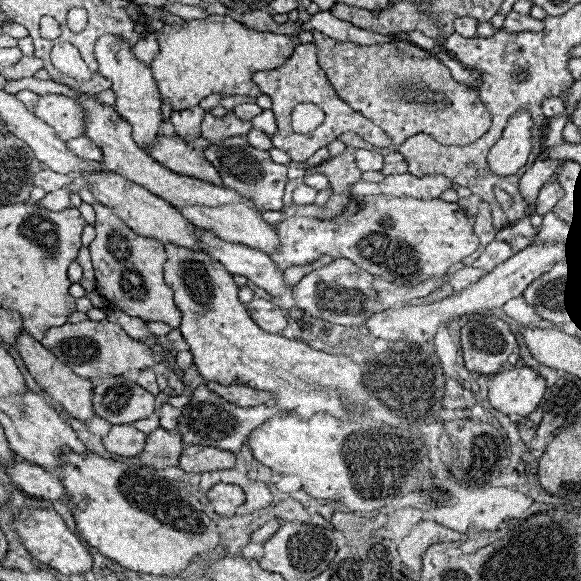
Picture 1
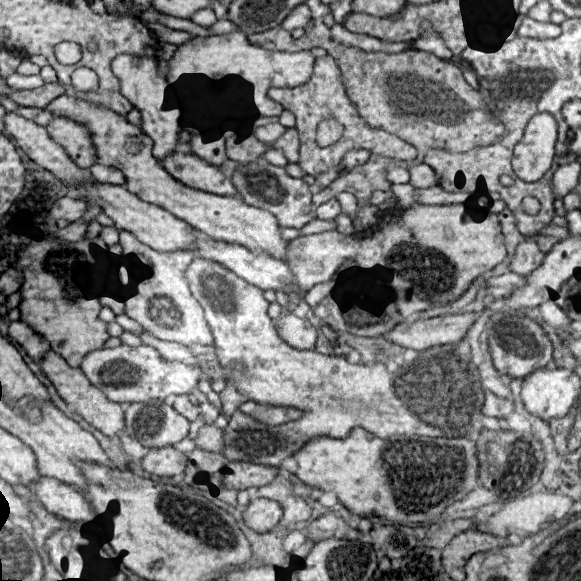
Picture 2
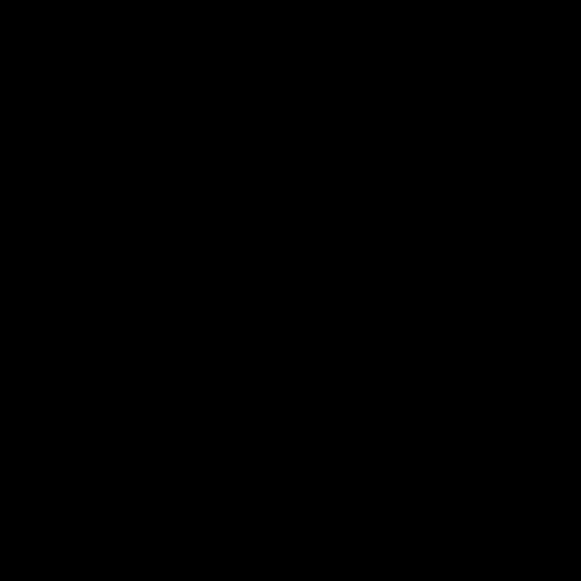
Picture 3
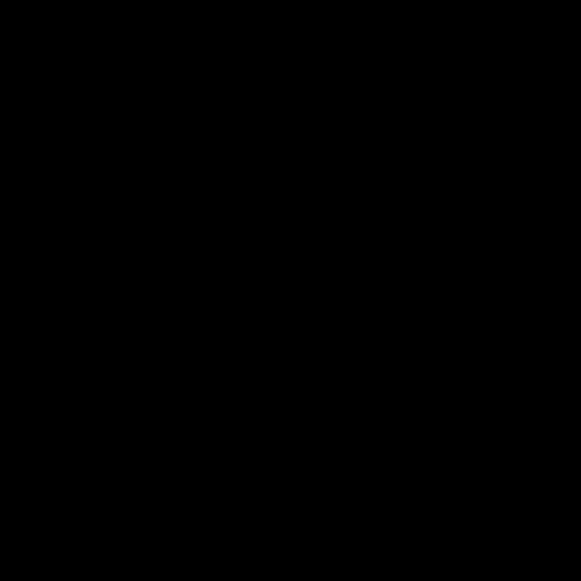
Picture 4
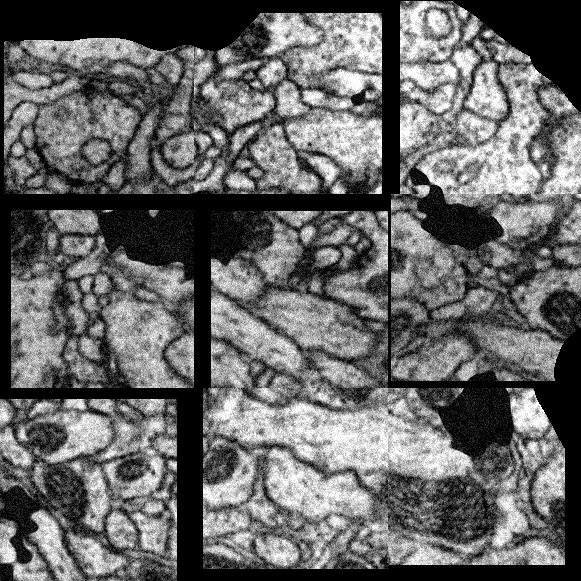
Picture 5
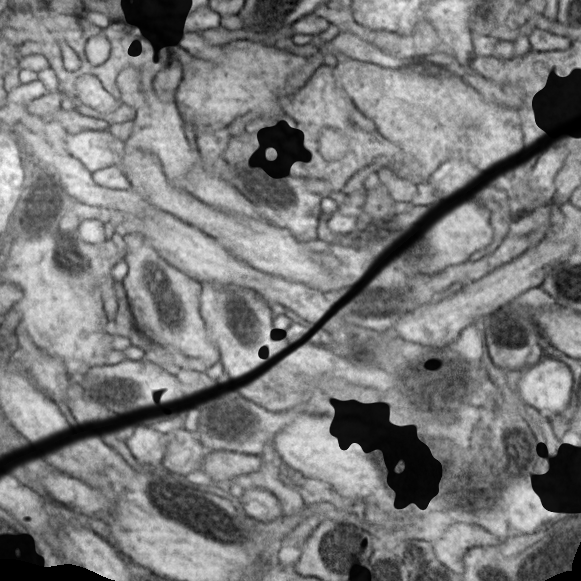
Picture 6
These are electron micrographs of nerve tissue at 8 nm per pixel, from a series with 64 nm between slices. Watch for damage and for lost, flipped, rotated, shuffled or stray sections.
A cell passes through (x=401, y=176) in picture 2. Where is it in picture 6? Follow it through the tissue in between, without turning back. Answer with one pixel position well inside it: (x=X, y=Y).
(x=402, y=191)

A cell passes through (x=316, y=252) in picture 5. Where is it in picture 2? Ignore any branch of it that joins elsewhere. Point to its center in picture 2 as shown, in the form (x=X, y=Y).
(x=330, y=210)

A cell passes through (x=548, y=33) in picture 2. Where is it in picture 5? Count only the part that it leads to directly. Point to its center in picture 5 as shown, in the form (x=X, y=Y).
(x=506, y=53)

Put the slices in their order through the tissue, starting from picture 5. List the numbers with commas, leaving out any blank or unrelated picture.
5, 6, 1, 2

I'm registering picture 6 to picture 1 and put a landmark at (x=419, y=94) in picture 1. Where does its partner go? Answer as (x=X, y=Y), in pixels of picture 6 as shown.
(x=448, y=118)

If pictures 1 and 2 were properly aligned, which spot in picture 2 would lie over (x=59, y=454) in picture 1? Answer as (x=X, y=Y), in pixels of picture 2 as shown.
(x=96, y=479)

